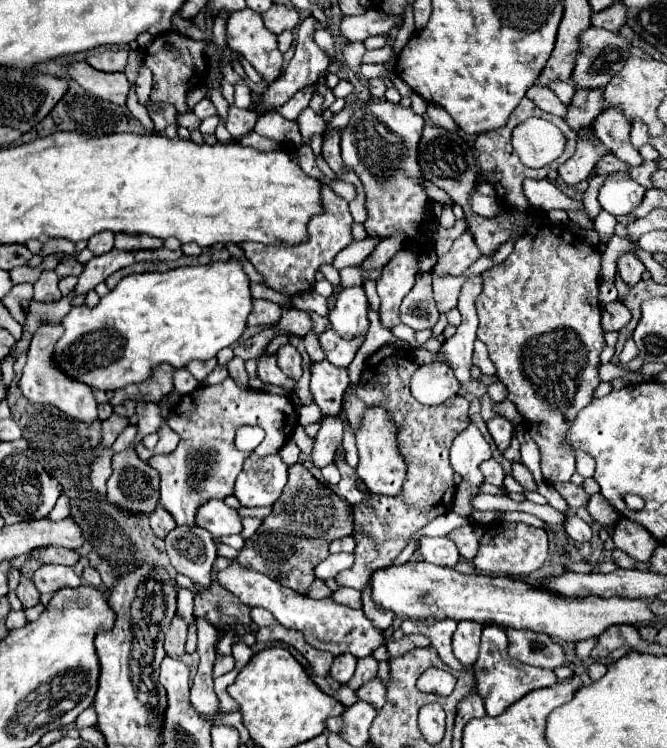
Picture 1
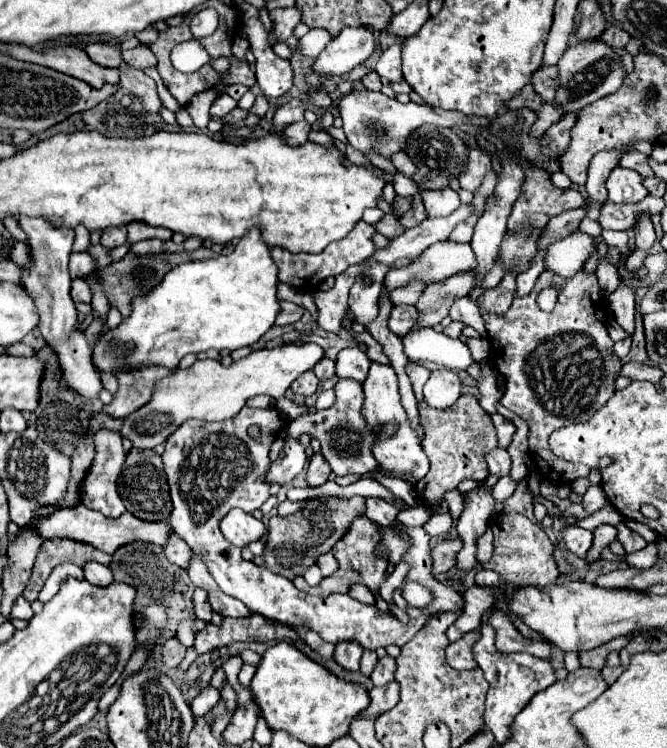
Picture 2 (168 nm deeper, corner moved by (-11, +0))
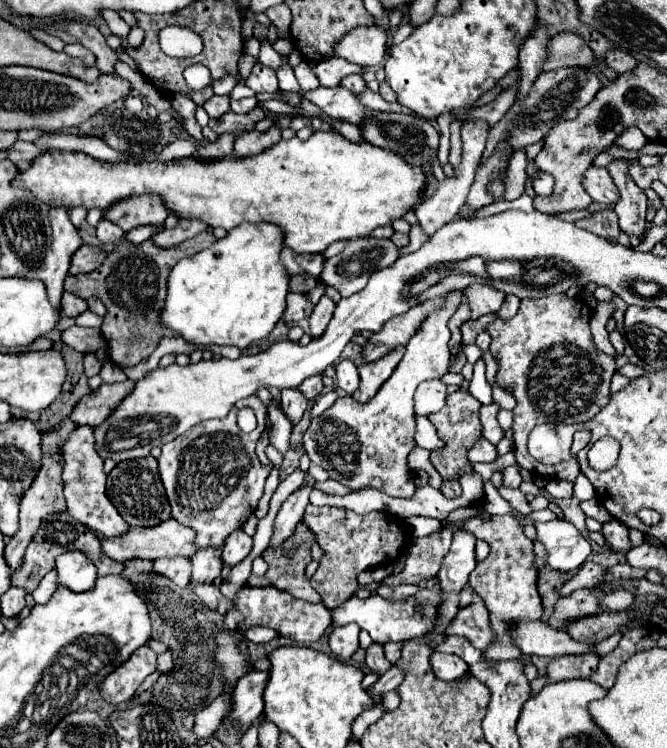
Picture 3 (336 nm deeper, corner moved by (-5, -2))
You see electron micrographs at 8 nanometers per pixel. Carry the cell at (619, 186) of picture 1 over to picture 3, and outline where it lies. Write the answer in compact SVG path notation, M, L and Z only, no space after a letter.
M589 167L583 177L583 189L591 195L595 203L617 203L619 201L619 189L615 187L605 167Z

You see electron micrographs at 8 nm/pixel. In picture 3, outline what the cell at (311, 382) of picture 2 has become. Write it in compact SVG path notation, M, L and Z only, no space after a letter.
M285 389L281 391L281 409L285 417L295 425L307 409L307 399L299 393L299 389Z

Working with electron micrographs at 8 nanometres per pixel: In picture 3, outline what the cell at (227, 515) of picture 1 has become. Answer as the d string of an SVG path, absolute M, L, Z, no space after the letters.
M243 529L233 531L233 533L225 539L225 547L223 547L223 563L229 565L229 567L241 563L241 561L249 555L251 545L253 545L253 539L251 539Z

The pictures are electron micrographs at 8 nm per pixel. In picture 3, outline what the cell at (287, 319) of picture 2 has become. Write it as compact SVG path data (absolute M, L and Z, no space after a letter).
M289 293L287 297L287 311L283 315L283 319L287 321L301 321L307 319L309 313L313 313L313 303L299 293Z

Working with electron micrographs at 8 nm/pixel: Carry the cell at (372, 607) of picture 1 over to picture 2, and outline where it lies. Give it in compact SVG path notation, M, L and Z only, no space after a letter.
M355 519L355 523L351 525L349 533L333 547L333 555L337 557L339 561L339 571L333 573L331 577L323 579L321 581L321 591L323 595L329 595L329 593L337 593L337 581L353 581L353 583L363 583L367 585L373 593L379 591L381 583L387 581L387 561L385 559L379 559L375 557L375 547L379 543L381 535L379 535L379 529L369 521L369 519Z

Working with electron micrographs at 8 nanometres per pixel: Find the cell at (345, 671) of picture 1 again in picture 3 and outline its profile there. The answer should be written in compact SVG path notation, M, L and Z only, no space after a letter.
M343 625L331 631L329 635L331 653L343 661L349 661L355 649L359 647L359 627L357 625Z

